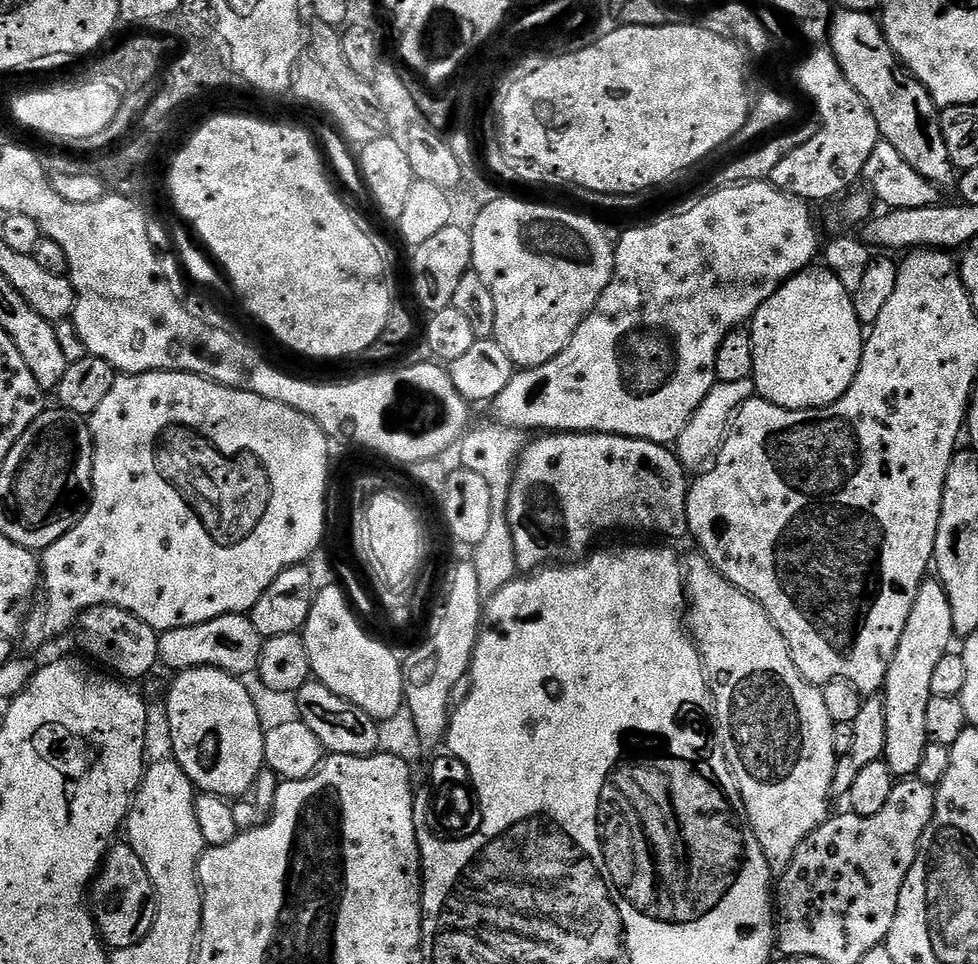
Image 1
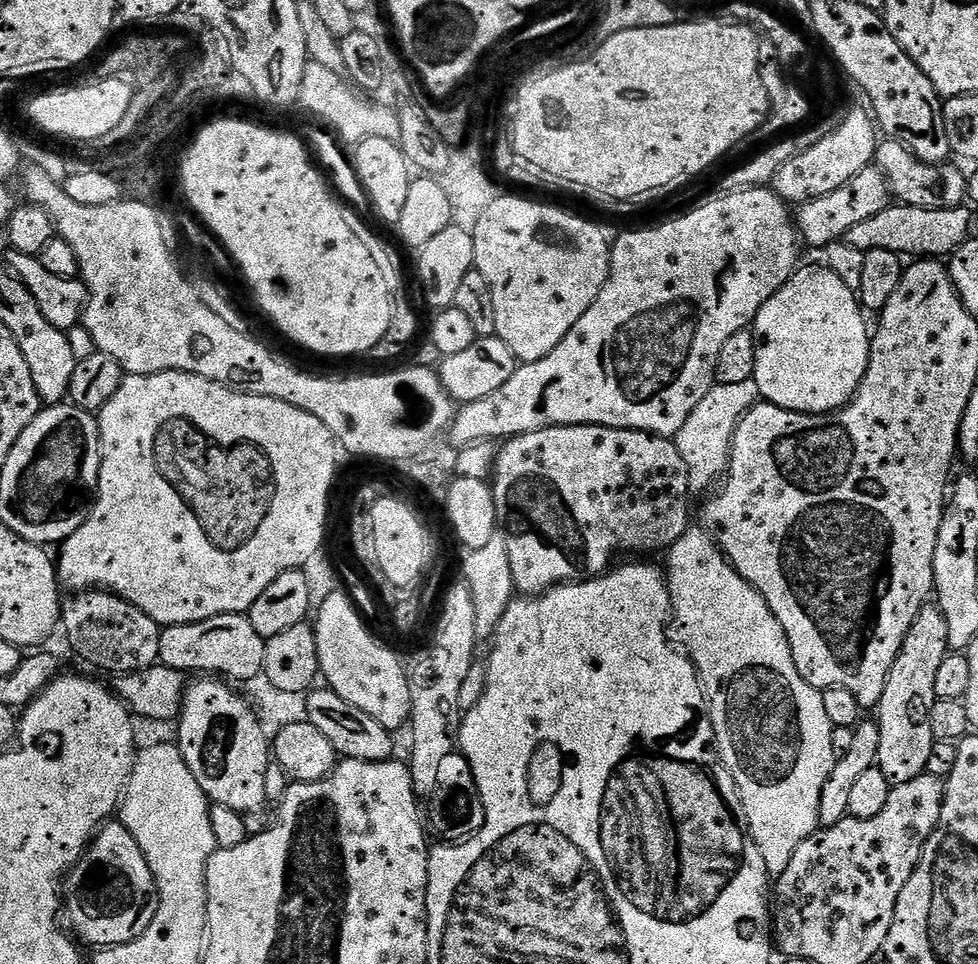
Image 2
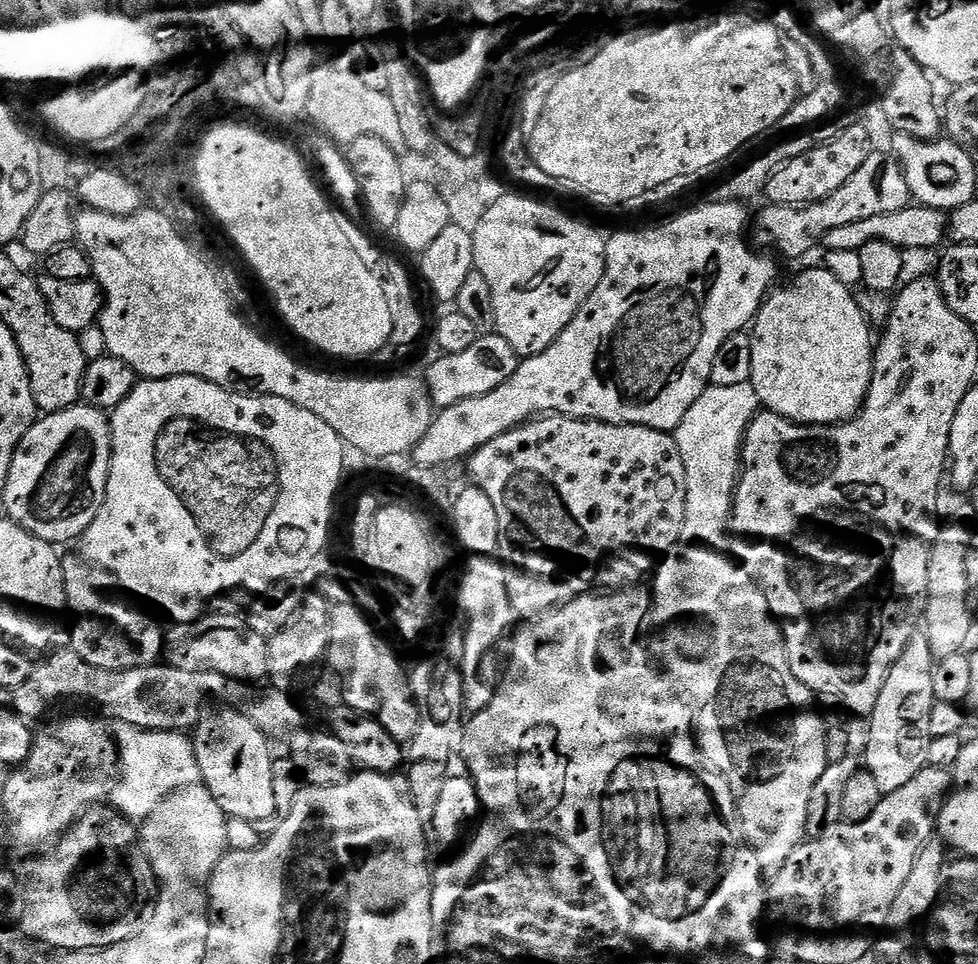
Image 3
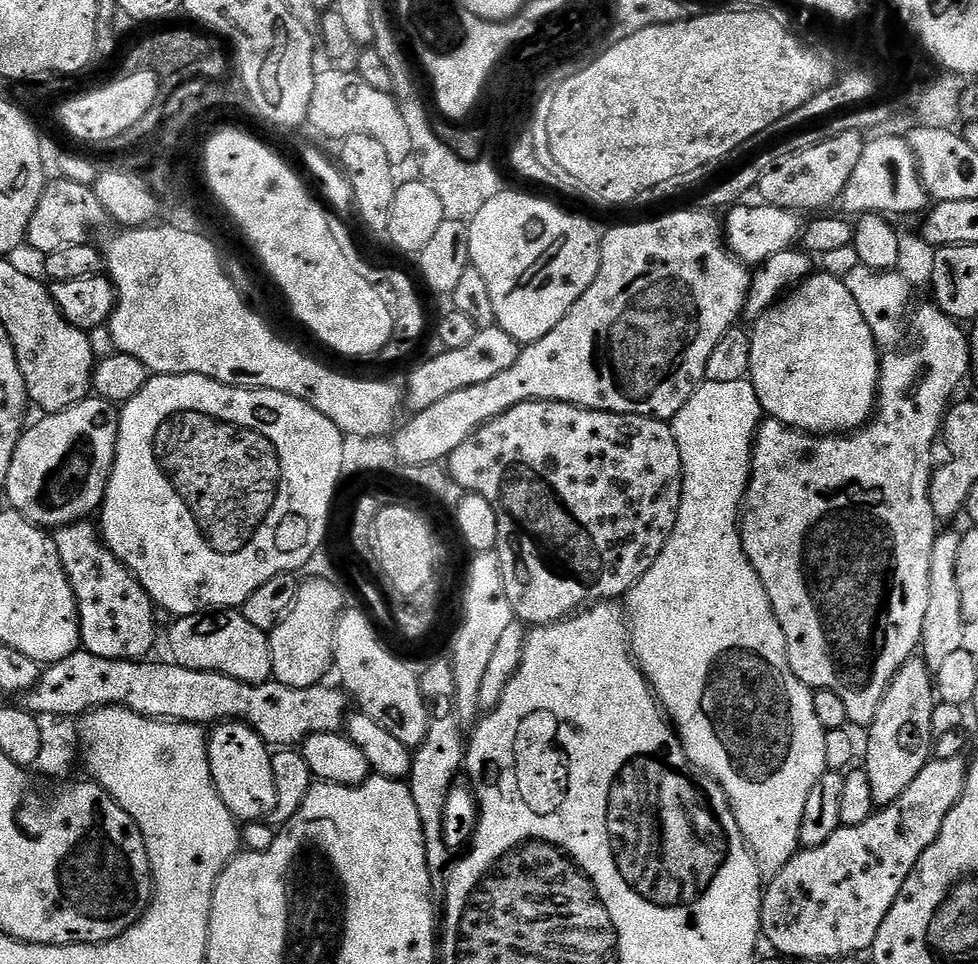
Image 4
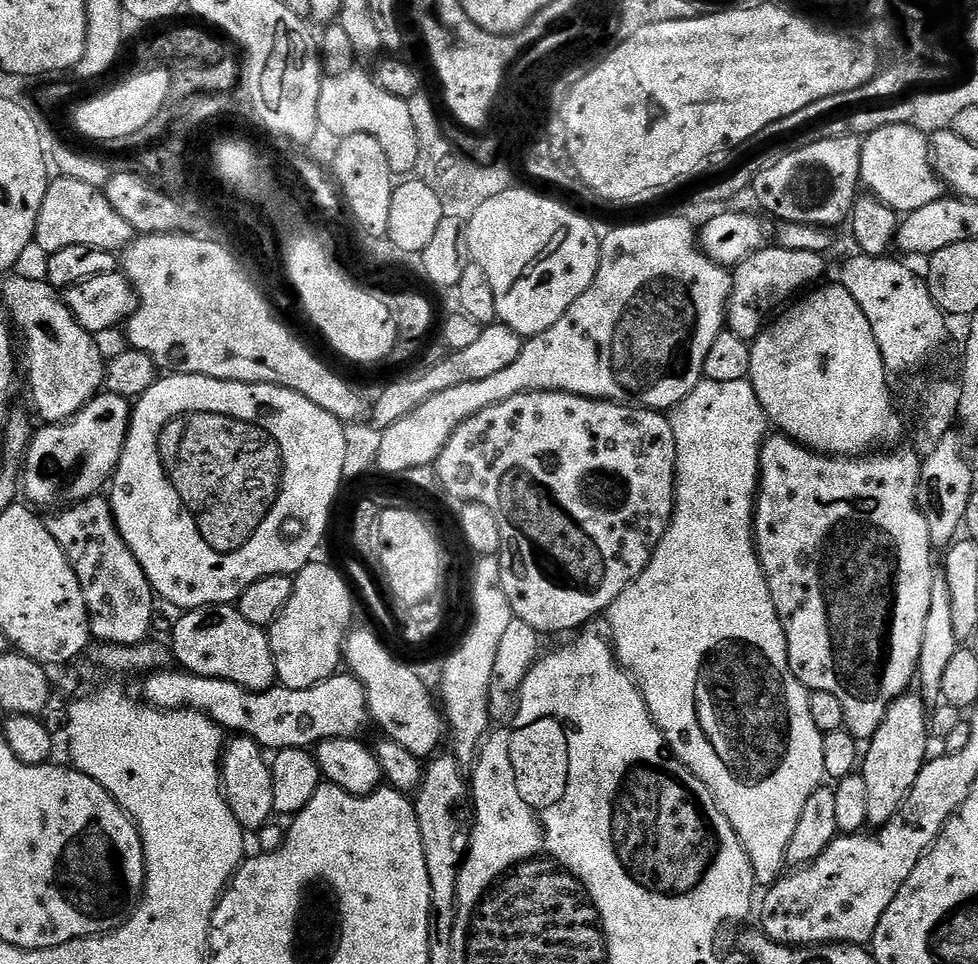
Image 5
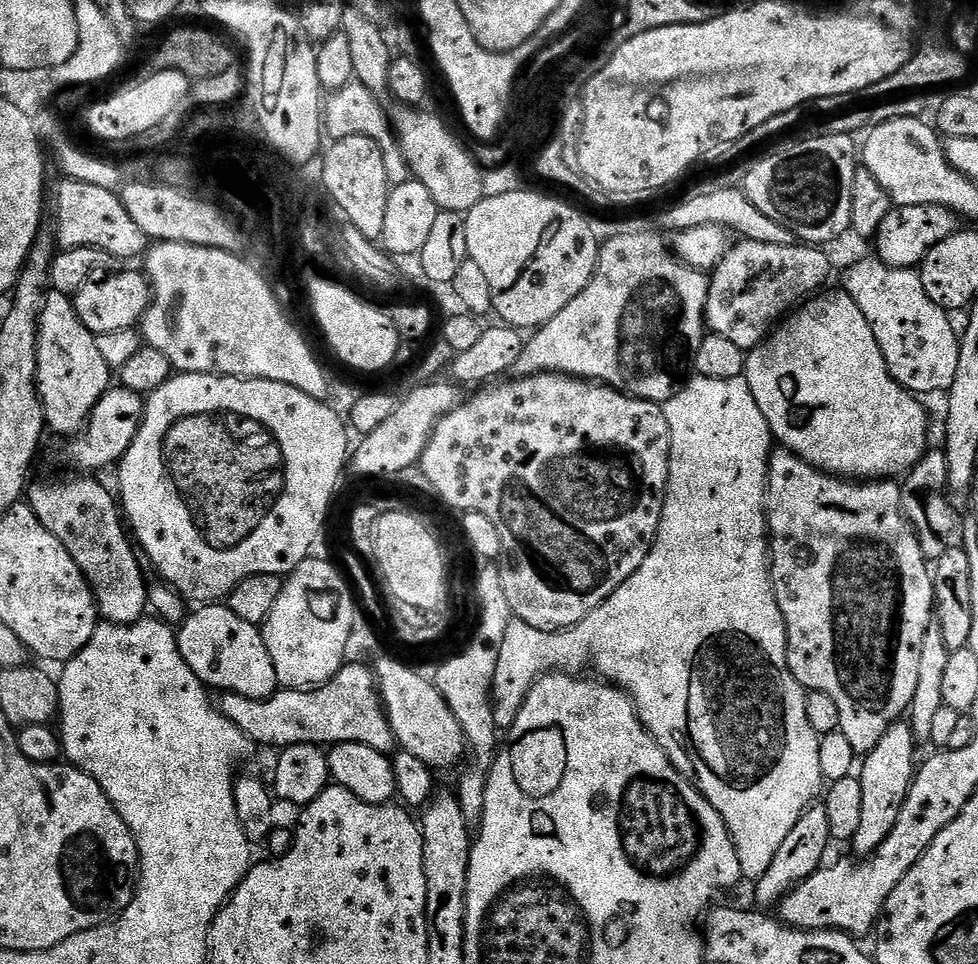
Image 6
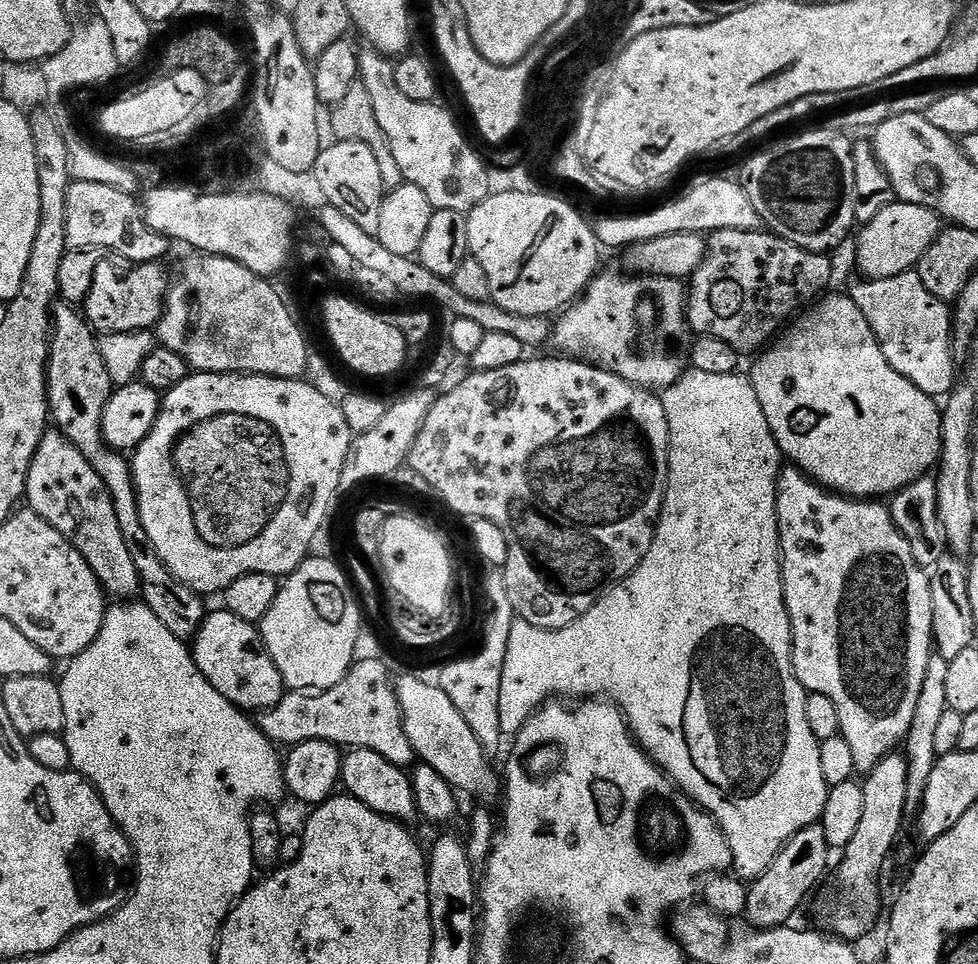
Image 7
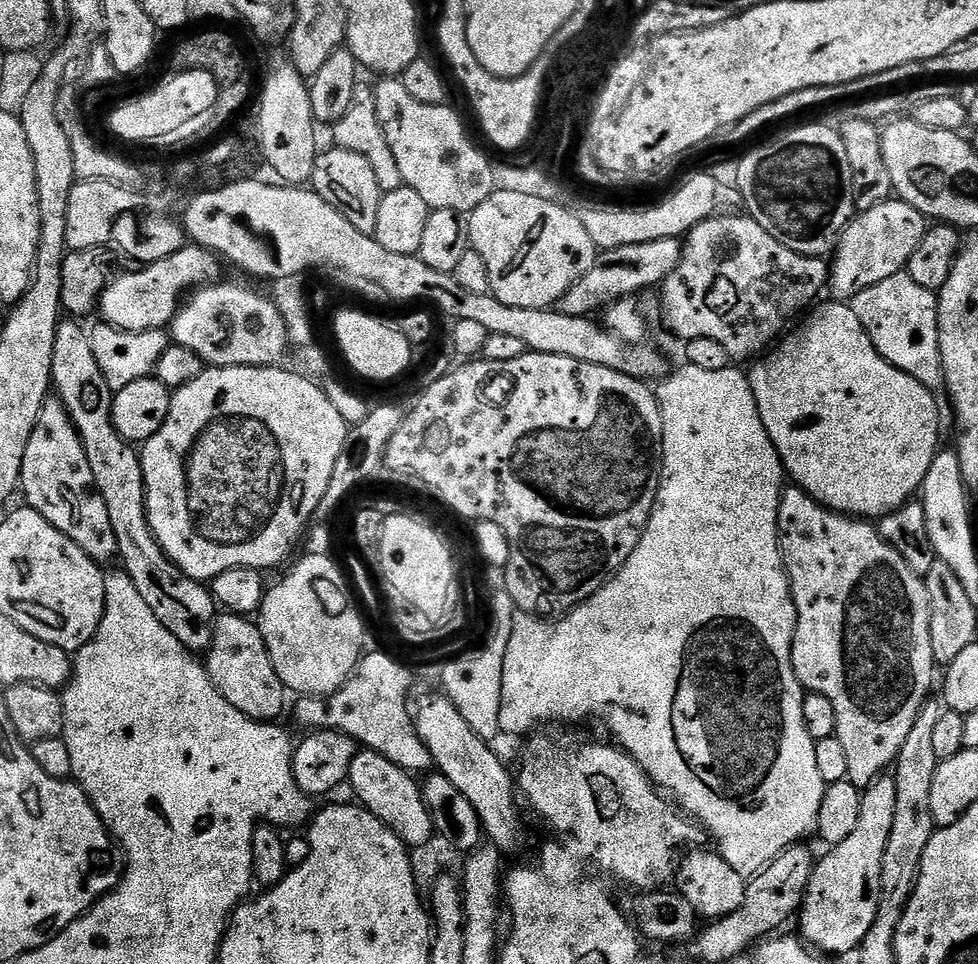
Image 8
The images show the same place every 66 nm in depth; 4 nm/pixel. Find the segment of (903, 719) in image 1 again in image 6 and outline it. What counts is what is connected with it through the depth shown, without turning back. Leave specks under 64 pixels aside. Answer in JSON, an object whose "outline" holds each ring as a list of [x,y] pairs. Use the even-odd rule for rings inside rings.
{"outline":[[[897,722],[882,734],[882,742],[874,746],[862,760],[858,768],[858,779],[862,786],[862,818],[858,826],[858,834],[850,842],[857,857],[871,856],[890,838],[890,830],[894,830],[894,822],[898,822],[898,814],[902,814],[902,806],[908,797],[912,785],[912,777],[916,774],[918,741],[912,735],[912,729],[907,723]]]}

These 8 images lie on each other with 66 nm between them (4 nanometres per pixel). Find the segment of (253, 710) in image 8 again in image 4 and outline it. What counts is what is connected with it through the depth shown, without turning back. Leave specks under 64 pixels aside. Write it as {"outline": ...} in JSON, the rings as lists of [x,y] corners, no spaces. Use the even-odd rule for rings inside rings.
{"outline":[[[208,610],[194,616],[181,616],[168,632],[171,663],[203,672],[217,672],[247,684],[267,684],[273,679],[269,633],[250,626],[240,610]]]}

